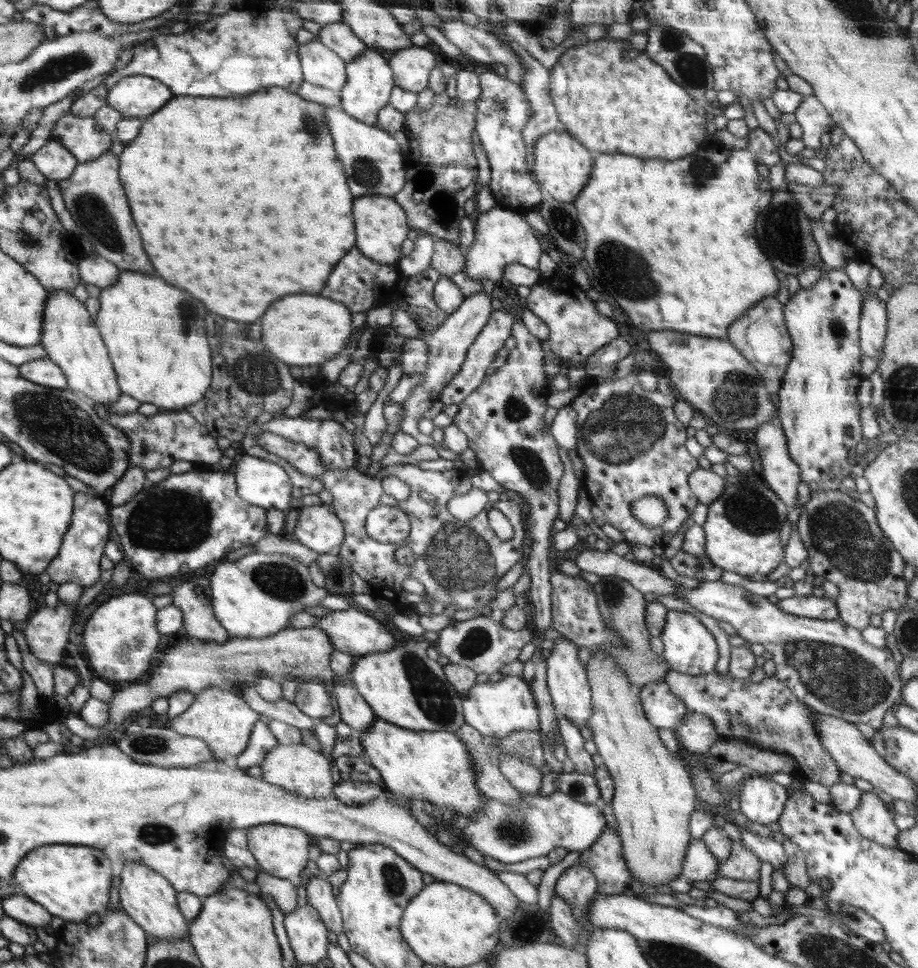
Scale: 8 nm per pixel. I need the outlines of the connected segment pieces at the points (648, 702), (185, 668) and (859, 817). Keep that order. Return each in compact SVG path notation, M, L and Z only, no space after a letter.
M651 682L639 692L641 705L650 724L659 728L676 728L687 718L686 705L672 694L669 685L662 682Z
M291 628L270 635L266 639L230 638L224 644L190 638L162 652L156 668L142 682L129 682L121 685L112 697L109 705L109 719L104 726L94 728L86 724L77 714L70 712L64 723L66 728L83 739L99 744L111 744L112 734L124 724L124 720L134 718L140 710L148 708L155 698L170 696L176 691L188 691L197 695L210 686L219 686L232 692L241 690L248 683L255 686L262 675L278 681L296 679L304 681L318 680L329 691L333 688L333 669L331 655L335 650L330 637L320 628Z
M863 792L858 806L849 812L856 830L866 838L897 848L896 837L900 828L896 828L893 811L875 792Z

